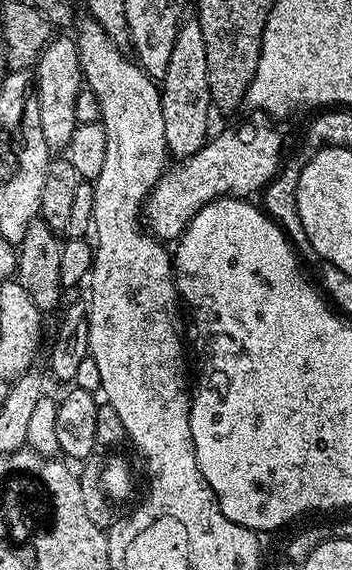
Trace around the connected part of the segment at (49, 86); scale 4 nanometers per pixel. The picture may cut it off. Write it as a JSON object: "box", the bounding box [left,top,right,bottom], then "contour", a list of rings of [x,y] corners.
{"box":[33,36,85,150],"contour":[[[58,36],[47,41],[33,68],[35,96],[39,99],[41,110],[41,130],[47,147],[52,150],[66,149],[69,138],[73,138],[77,124],[77,114],[73,114],[74,104],[77,103],[77,94],[85,86],[76,37]]]}

